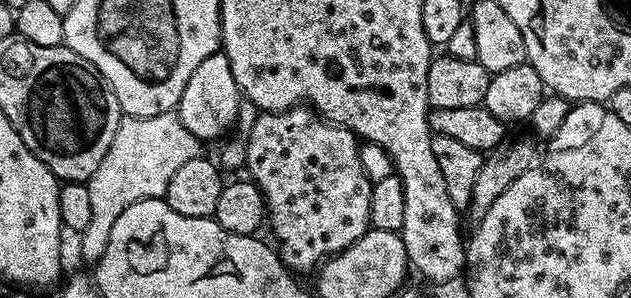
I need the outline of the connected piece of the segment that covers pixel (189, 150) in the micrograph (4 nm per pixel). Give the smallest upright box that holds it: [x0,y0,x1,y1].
[79,112,202,262]

